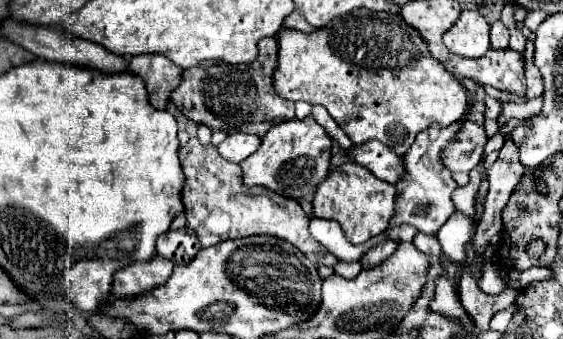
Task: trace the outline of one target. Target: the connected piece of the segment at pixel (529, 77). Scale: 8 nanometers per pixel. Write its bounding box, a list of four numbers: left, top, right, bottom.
[526,44,542,100]

